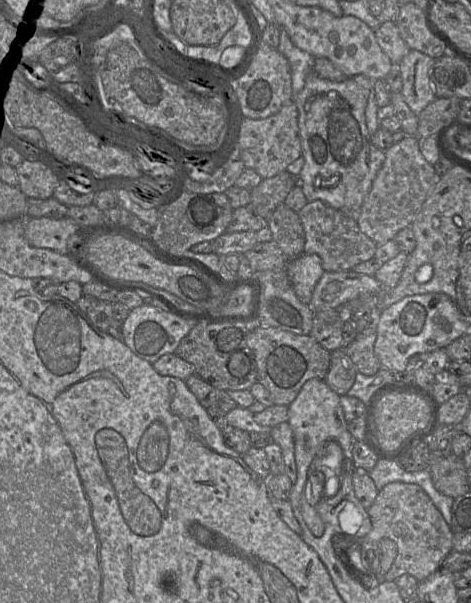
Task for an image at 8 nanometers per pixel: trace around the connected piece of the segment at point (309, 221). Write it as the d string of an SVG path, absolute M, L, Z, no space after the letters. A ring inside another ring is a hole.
M315 200L308 202L297 213L305 234L303 254L317 254L324 271L347 271L375 257L377 244L360 230L354 218L344 212Z

